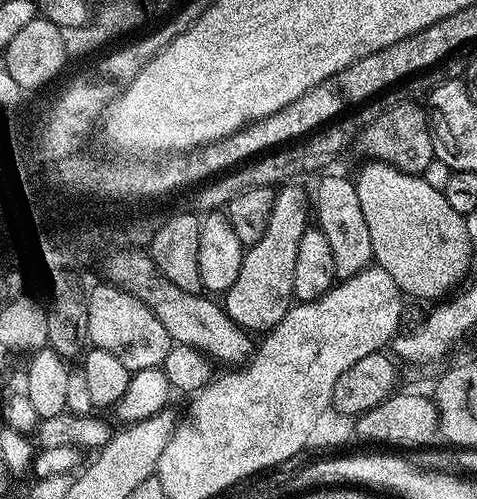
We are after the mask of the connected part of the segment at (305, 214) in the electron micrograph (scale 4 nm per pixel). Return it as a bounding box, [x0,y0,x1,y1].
[222,185,310,333]

